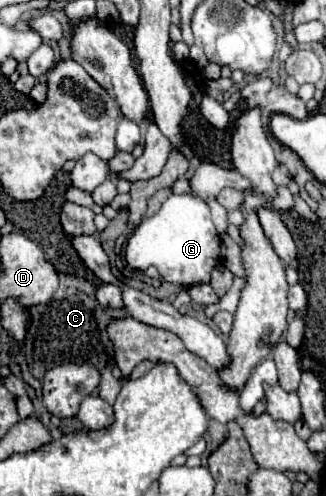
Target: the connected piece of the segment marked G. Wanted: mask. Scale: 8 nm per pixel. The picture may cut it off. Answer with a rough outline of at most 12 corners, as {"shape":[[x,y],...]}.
{"shape":[[171,194],[127,242],[129,268],[209,284],[221,258],[209,206]]}

